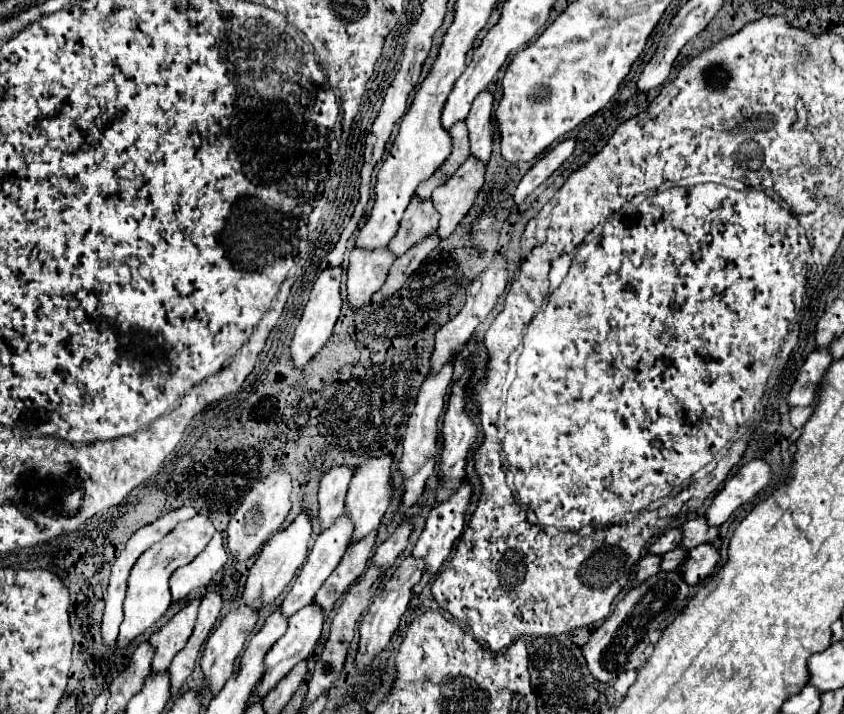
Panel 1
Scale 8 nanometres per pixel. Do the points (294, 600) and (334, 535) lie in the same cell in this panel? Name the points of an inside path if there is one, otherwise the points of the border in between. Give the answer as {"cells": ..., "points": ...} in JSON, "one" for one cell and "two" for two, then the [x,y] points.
{"cells":"one","points":[[301,589],[317,552]]}

